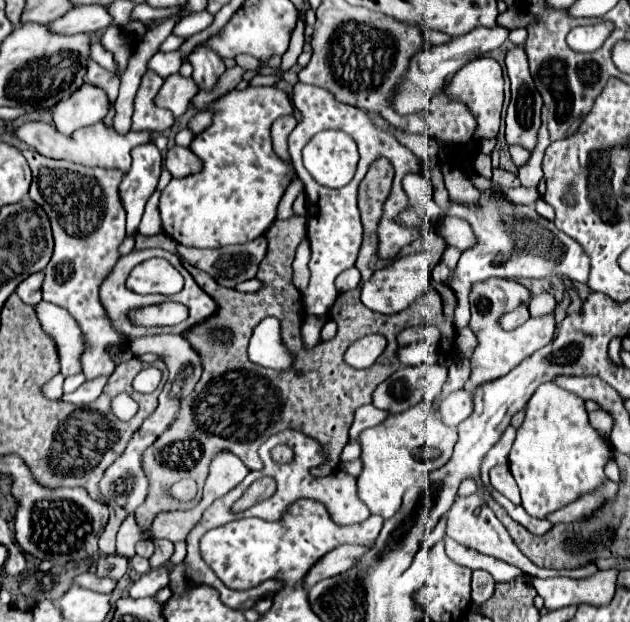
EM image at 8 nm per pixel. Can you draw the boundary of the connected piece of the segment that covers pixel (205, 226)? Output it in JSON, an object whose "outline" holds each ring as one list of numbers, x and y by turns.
{"outline":[[247,86,245,90,233,90,215,102,215,118,213,124,193,138,191,150,203,160,203,170,187,176,173,178,165,190,161,192,159,210,163,220,163,232,185,246,199,248,219,248,229,244,251,242,265,234,277,214,277,204,295,174,291,160,283,160,275,154,271,144,271,124,277,118,293,116,293,104,289,96,273,86]]}

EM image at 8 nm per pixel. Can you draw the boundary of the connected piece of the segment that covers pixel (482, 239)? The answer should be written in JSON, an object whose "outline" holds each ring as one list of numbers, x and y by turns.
{"outline":[[479,192,477,204,461,204,449,200,445,216,455,216,467,220,475,234,475,246,463,250,457,264,457,278,449,286,453,288,459,304,455,308,455,326,465,328,469,324,469,302,467,294,473,284,483,282,491,276,497,278,547,278,547,276,567,276,575,282,587,282,589,276,589,258,583,248,557,230,557,226,539,216,535,206,507,204,499,192]]}

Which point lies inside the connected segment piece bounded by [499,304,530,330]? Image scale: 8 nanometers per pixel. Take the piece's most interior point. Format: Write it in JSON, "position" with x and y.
{"position":[510,321]}

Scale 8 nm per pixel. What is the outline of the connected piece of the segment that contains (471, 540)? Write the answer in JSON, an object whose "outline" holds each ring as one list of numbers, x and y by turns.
{"outline":[[447,512,447,532,445,532,449,538,453,538,455,542,463,544,463,546,469,546,469,548,475,548,477,552,481,554,487,554,487,556,493,556,493,558,499,558,507,564,513,564,517,568,521,568,523,573,532,577,538,578,551,578,556,576,566,576,569,578,587,578,591,574,597,572,597,568,593,564,587,564,587,566,581,566,581,568,575,568,575,570,547,570,547,568,539,568,535,566,527,556,521,554,521,550,511,542,511,536,509,532,505,530,505,526,497,520,497,516,493,512]]}

